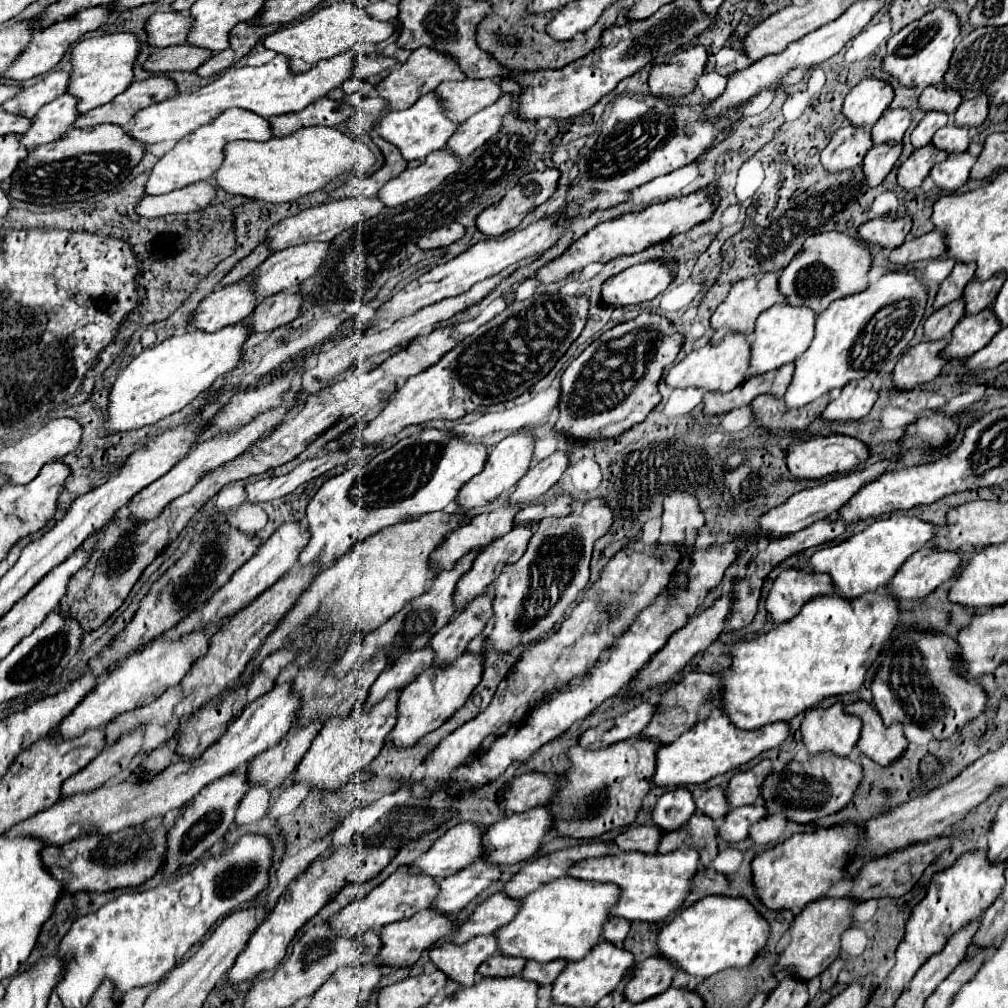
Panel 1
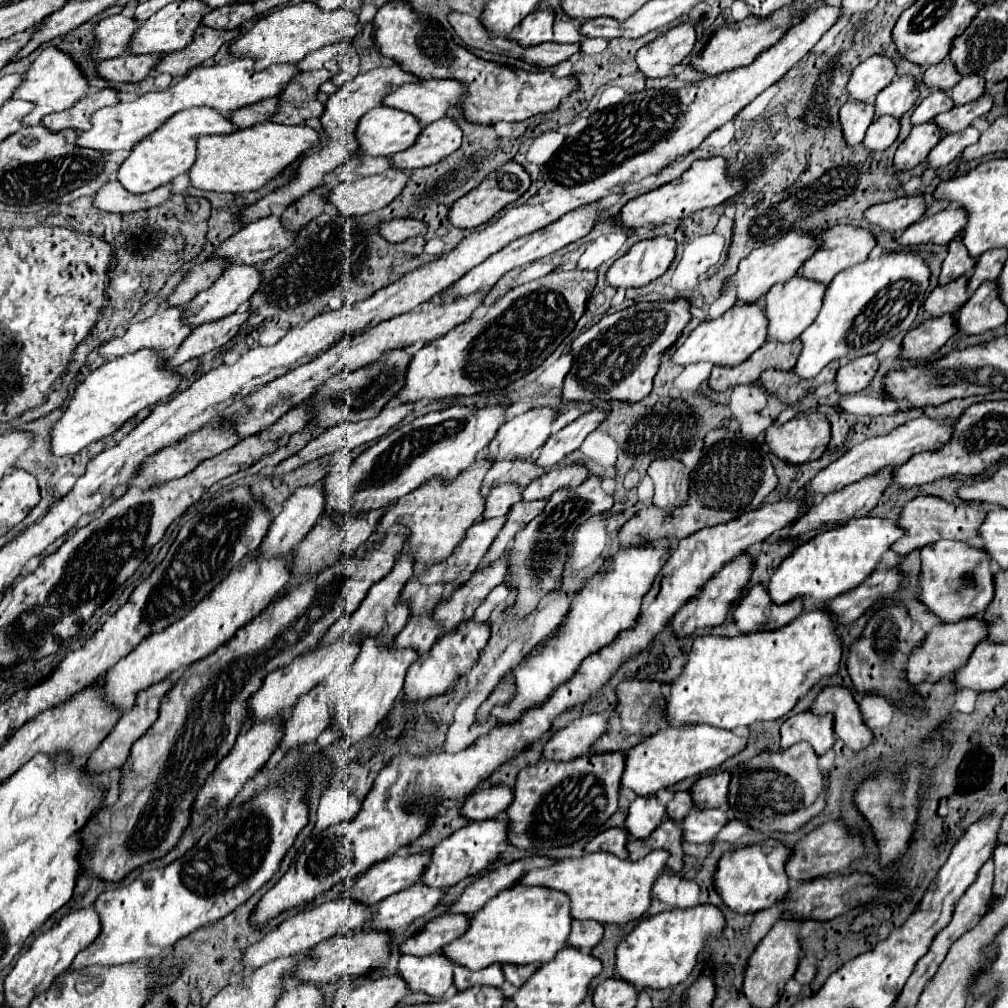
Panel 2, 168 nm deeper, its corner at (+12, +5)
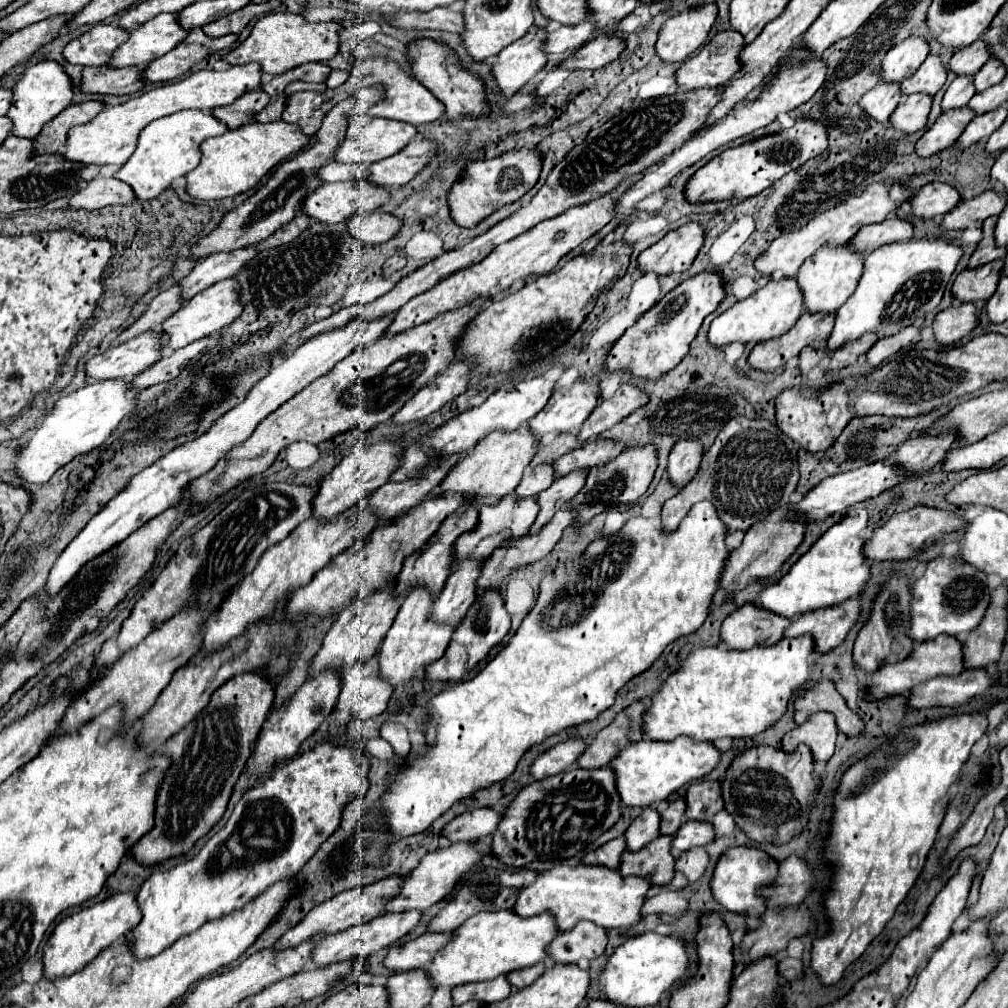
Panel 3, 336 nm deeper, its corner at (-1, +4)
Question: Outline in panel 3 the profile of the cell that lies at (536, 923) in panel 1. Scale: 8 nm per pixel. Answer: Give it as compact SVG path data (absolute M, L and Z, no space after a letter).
M514 909L480 911L456 929L454 939L438 951L426 973L436 987L456 987L462 983L494 979L508 971L532 967L544 961L548 957L548 945L558 933L556 919L550 911L532 917L522 917Z

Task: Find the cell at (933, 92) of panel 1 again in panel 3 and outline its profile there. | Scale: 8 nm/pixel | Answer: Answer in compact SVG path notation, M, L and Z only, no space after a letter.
M974 41L970 47L956 51L948 63L950 71L954 71L956 75L976 75L982 65L988 61L988 51L986 45L982 45L982 41Z

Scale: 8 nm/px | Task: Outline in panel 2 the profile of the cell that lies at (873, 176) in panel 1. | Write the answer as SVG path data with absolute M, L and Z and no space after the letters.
M875 118L867 130L863 146L867 150L885 150L889 148L899 134L899 120L897 118Z

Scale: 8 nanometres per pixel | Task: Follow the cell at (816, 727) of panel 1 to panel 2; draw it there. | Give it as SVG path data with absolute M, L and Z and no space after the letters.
M801 712L791 716L781 726L781 746L789 748L797 742L809 742L817 756L825 754L833 746L833 716L815 716Z

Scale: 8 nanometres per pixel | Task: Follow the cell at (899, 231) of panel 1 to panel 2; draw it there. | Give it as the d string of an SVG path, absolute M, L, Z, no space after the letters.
M901 196L887 204L875 204L865 212L865 218L871 224L879 224L881 228L903 234L911 224L921 220L927 206L923 196Z

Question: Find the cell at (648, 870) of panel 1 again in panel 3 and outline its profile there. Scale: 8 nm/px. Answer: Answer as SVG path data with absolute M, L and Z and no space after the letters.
M554 865L518 895L514 907L520 915L538 915L538 911L554 911L560 931L570 931L582 919L598 923L604 929L632 927L642 919L642 905L650 887L652 883L648 875L622 877L618 869L608 869L606 865Z

